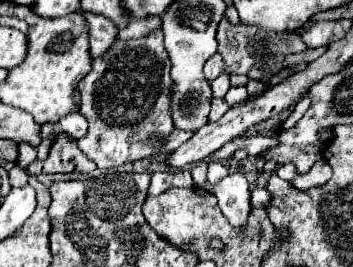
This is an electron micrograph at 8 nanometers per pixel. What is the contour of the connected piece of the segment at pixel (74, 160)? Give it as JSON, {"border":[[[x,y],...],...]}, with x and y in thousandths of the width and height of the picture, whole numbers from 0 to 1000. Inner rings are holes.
{"border":[[[161,498],[144,573],[127,603],[93,603],[82,648],[252,648],[269,633],[269,610],[218,551],[218,536],[184,498]]]}

